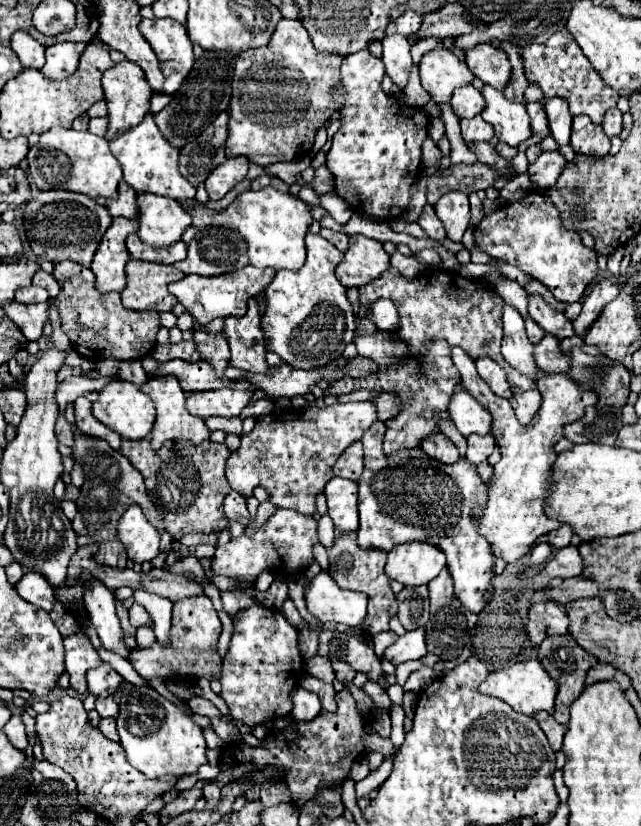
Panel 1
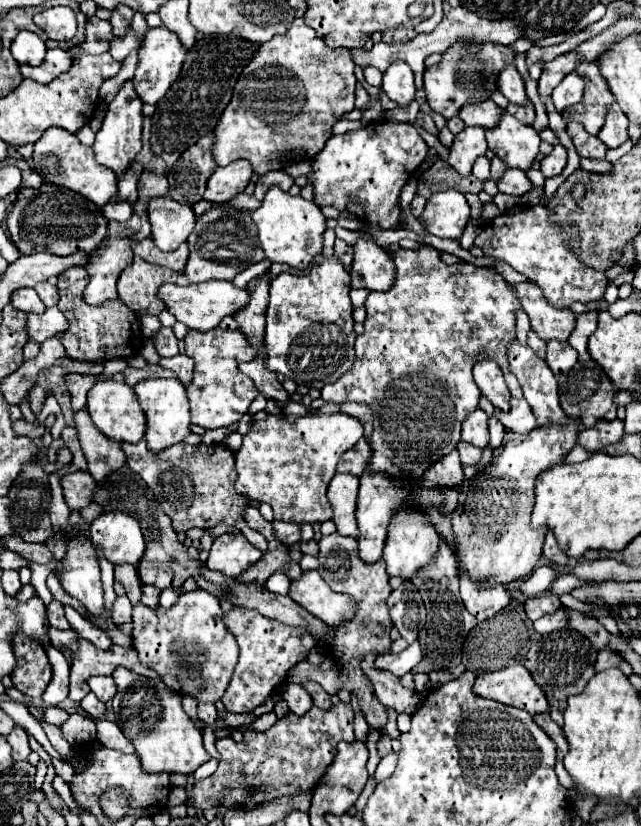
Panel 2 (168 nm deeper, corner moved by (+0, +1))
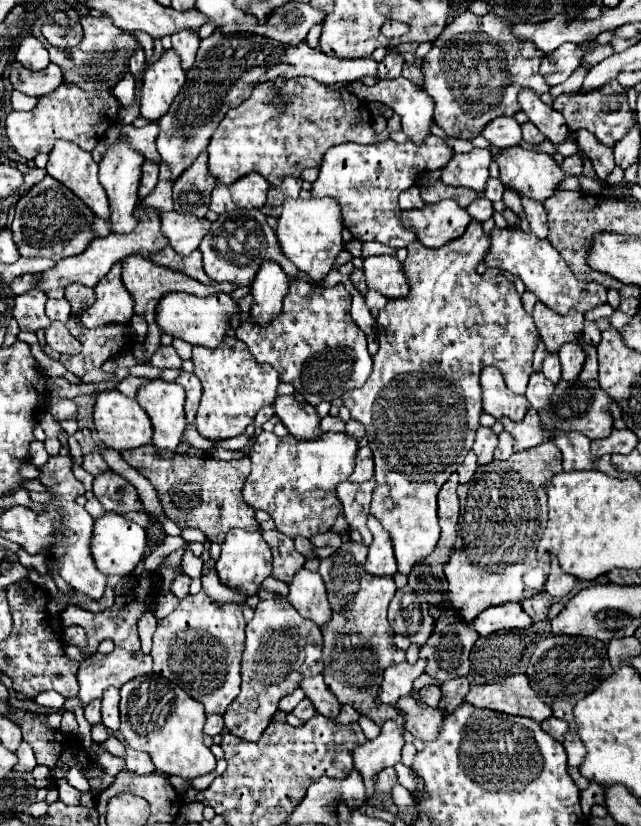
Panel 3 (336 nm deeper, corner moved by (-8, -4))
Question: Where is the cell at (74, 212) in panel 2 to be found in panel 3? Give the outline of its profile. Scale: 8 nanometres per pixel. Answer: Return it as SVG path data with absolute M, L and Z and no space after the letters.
M46 174L42 182L34 184L16 202L16 216L12 222L14 244L18 246L18 252L24 258L44 256L58 262L62 258L76 256L86 250L86 246L94 240L94 234L90 230L92 222L94 212L66 186Z

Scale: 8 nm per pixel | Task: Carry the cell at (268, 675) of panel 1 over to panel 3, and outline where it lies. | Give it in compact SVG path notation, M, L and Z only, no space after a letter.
M260 590L260 602L252 622L246 626L246 648L242 658L242 692L224 712L226 730L248 742L258 742L278 710L278 702L292 694L304 676L320 674L322 638L320 626L302 618L280 594Z

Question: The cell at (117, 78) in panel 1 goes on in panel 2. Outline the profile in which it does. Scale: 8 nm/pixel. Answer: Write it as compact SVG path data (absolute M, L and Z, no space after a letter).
M126 81L120 91L116 93L116 97L110 101L108 105L108 111L106 111L106 117L104 117L104 123L100 127L100 131L96 133L96 141L94 141L94 153L96 153L96 161L112 171L116 171L116 175L120 177L120 173L124 169L130 167L132 163L132 157L136 157L136 153L142 149L142 141L140 141L140 135L142 135L142 121L144 121L144 115L142 115L142 99L138 97L136 89L134 89L134 81Z

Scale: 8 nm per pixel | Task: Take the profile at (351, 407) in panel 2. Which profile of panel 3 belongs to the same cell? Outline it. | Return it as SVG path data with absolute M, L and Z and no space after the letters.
M350 420L350 422L346 424L346 430L344 430L344 432L348 432L348 436L352 436L352 438L358 442L358 446L366 446L366 444L368 444L368 440L366 440L366 430L364 430L364 426L362 426L360 422Z

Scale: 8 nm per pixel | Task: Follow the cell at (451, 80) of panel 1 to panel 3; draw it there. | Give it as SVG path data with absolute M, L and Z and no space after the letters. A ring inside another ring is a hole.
M470 10L458 14L424 56L422 90L436 102L434 122L448 138L472 140L494 118L514 116L520 110L518 92L522 88L530 88L538 96L550 90L546 80L538 74L544 56L546 54L538 50L532 40L516 38L504 18L494 14L476 16ZM510 46L520 46L520 50L510 50ZM516 74L518 78L514 78Z

